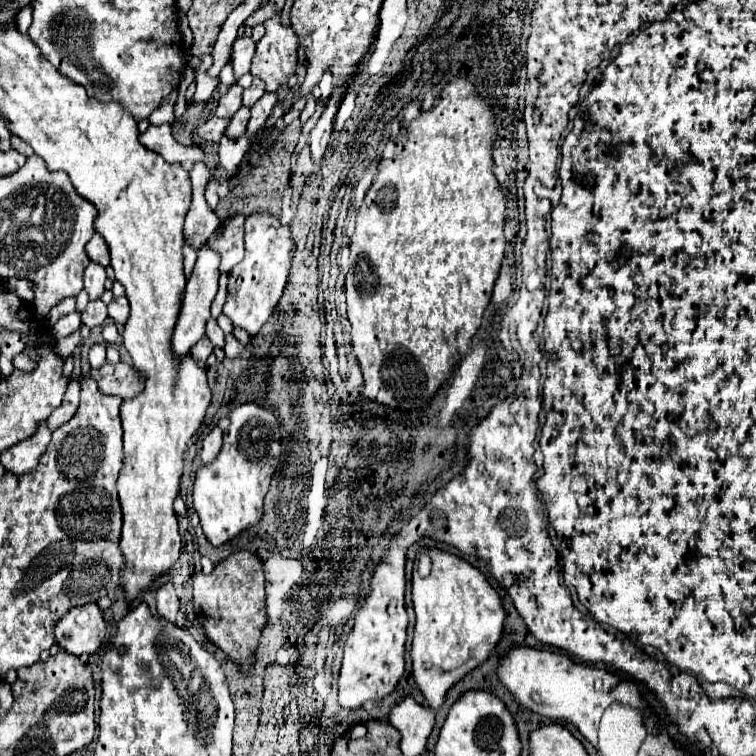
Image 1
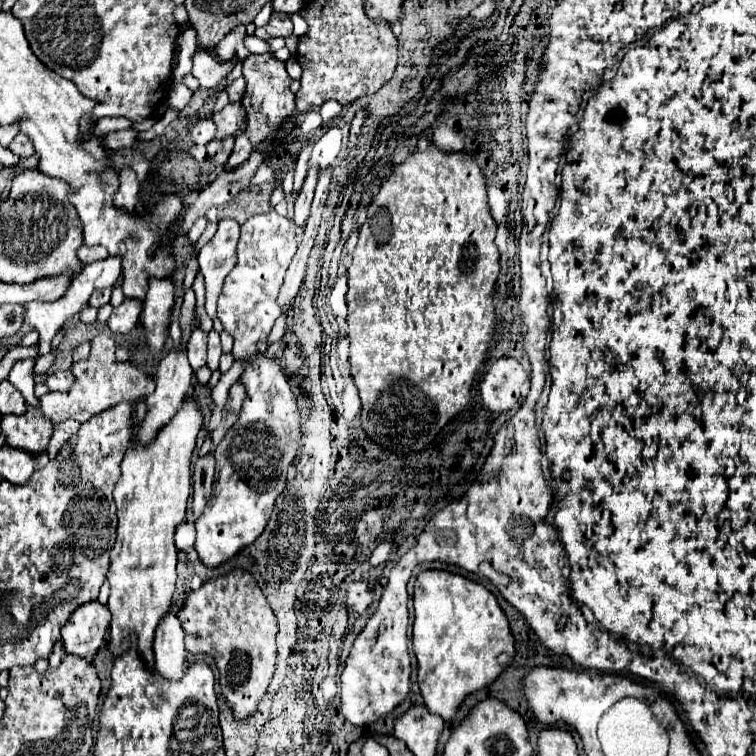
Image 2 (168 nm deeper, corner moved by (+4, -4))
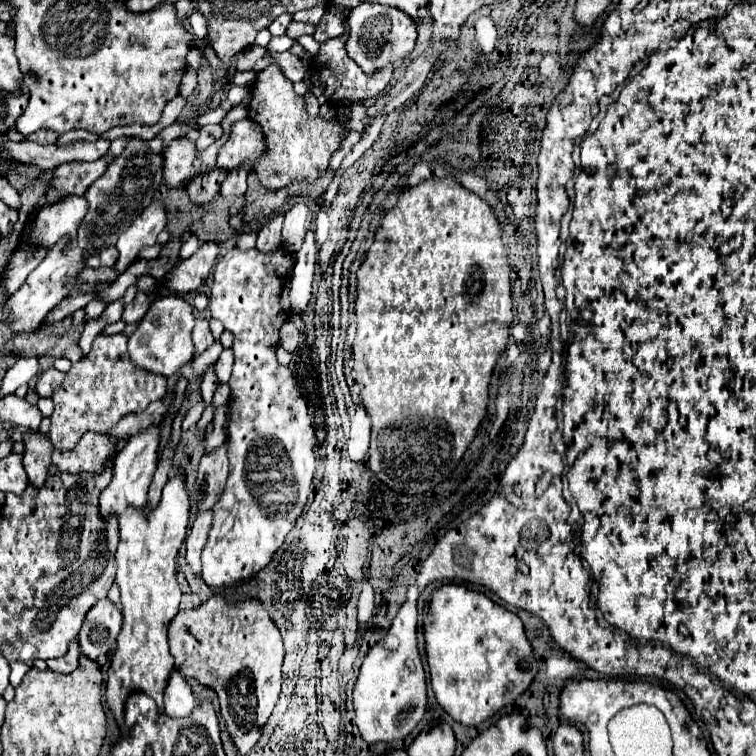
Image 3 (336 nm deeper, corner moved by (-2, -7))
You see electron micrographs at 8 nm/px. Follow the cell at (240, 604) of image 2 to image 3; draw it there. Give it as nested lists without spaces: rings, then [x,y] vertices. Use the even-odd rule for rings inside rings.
[[[212,595],[206,603],[196,609],[180,611],[168,629],[170,653],[176,659],[176,667],[184,677],[194,677],[204,685],[210,685],[220,699],[220,711],[226,721],[226,731],[232,735],[234,745],[240,755],[246,755],[262,735],[262,727],[268,721],[278,695],[280,695],[280,669],[284,661],[284,641],[282,635],[268,615],[266,607],[256,597],[246,597],[240,601],[228,601],[224,595]]]

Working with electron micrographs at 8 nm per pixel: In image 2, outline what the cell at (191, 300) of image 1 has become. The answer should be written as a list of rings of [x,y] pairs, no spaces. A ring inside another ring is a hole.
[[[184,350],[168,352],[158,364],[156,390],[154,390],[154,394],[150,394],[150,398],[146,398],[146,416],[144,416],[142,424],[138,424],[138,432],[136,432],[136,442],[138,444],[148,446],[158,436],[158,432],[166,426],[166,422],[172,420],[172,416],[180,410],[180,404],[186,396],[186,390],[190,388],[190,382],[192,382],[192,368],[188,364],[186,352]]]

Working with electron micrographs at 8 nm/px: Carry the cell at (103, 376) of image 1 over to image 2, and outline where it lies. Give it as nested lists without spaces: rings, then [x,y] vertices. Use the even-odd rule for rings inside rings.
[[[100,332],[92,342],[96,342],[96,344],[92,344],[90,356],[72,366],[72,374],[76,378],[74,384],[68,390],[48,392],[40,398],[40,408],[46,414],[46,418],[50,418],[52,424],[64,422],[68,418],[86,422],[92,416],[96,416],[120,402],[142,400],[154,392],[154,380],[142,368],[132,366],[128,362],[116,362],[116,358],[112,354],[114,346],[104,344],[104,342],[114,342],[108,332]]]

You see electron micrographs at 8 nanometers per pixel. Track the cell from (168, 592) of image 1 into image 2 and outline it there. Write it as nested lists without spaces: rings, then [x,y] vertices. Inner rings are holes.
[[[170,612],[156,630],[154,654],[156,654],[156,672],[166,680],[180,680],[184,676],[186,650],[182,646],[182,626],[178,626],[176,616]]]

